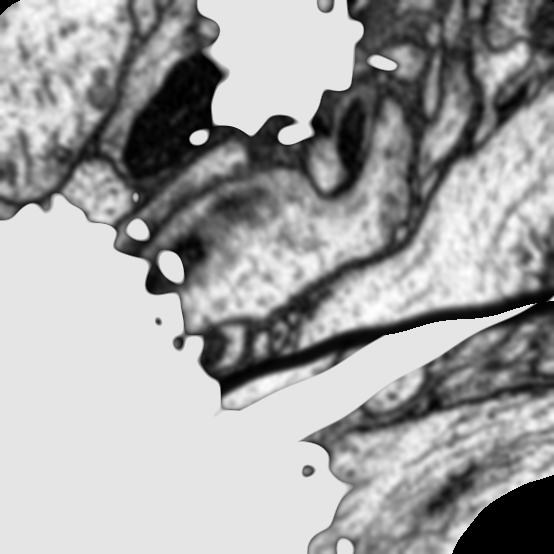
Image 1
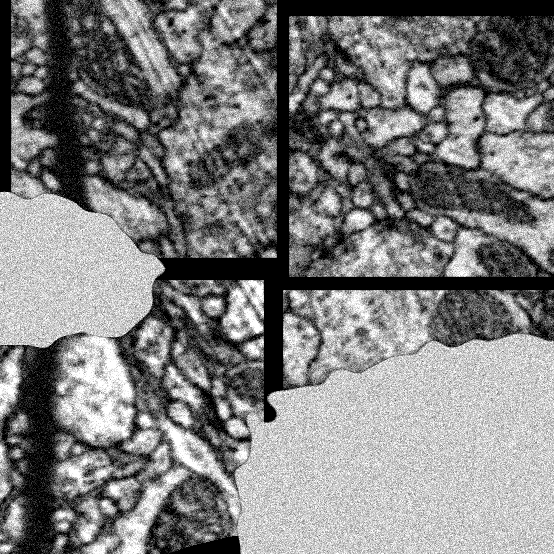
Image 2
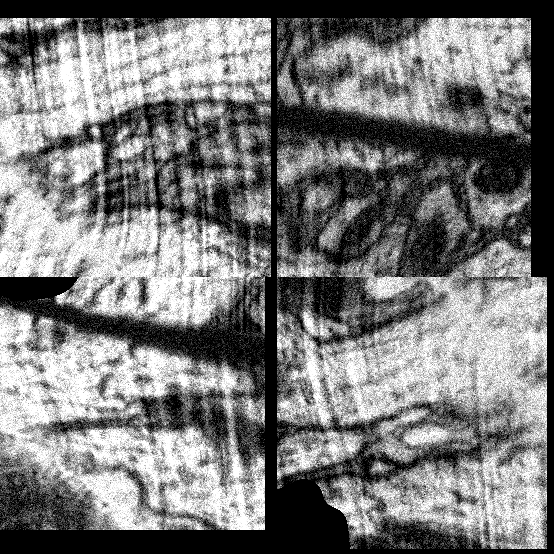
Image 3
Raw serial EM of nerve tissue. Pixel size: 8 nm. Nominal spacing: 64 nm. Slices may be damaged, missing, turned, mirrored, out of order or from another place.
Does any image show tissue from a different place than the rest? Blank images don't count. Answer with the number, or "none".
2

